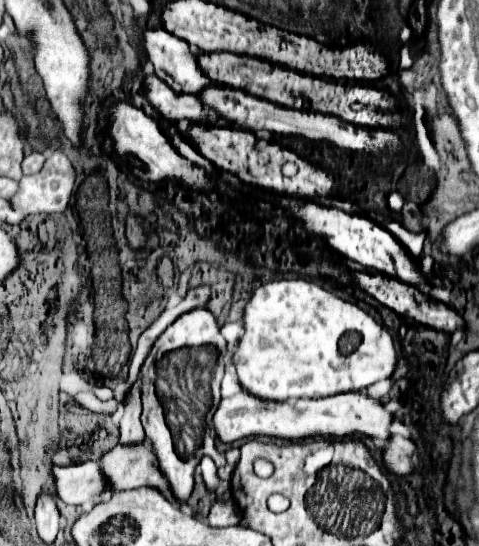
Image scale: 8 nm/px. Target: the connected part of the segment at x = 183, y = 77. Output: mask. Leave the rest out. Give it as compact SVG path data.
M164 28L146 30L142 46L148 60L154 64L156 76L174 92L196 94L210 86L210 80L204 80L204 74L196 68L196 56L190 52L188 44Z

